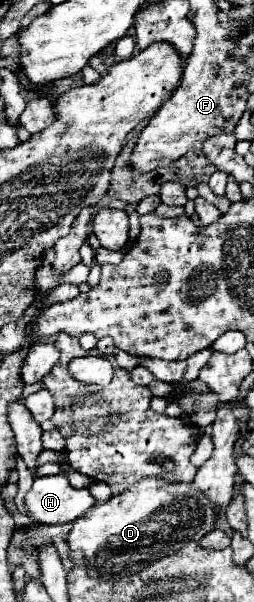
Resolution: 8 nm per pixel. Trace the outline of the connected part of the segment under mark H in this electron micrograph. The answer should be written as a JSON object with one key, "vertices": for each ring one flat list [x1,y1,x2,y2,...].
{"vertices":[[38,476,24,500,38,524,66,524,96,504,88,488,74,488,66,476]]}

